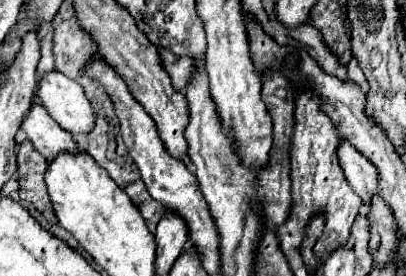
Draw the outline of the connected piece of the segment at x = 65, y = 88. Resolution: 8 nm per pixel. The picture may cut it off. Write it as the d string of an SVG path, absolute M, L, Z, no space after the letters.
M52 71L40 79L38 97L50 117L68 133L76 135L92 131L94 113L90 101L76 81L68 79L60 71Z

